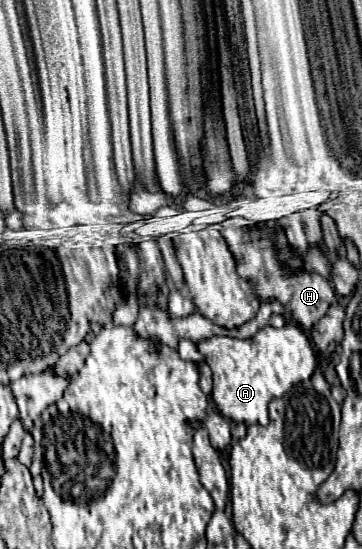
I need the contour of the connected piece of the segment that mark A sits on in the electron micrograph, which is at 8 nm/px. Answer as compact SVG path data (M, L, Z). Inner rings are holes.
M288 322L282 328L264 326L250 340L214 336L200 342L198 350L206 356L214 374L212 398L216 408L222 416L244 424L268 426L270 400L282 398L294 384L306 382L318 366L312 340L296 322Z

